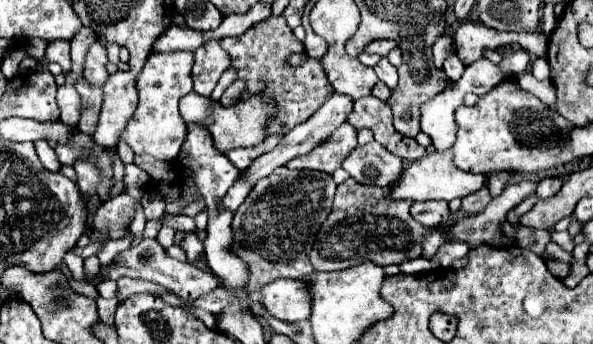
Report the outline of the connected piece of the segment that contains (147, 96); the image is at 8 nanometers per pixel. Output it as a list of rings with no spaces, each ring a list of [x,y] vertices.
[[[184,50],[152,54],[148,58],[146,66],[138,74],[138,108],[120,136],[120,140],[124,140],[134,150],[134,154],[152,154],[166,162],[176,160],[186,136],[186,126],[178,112],[178,102],[182,96],[192,92],[192,64],[194,52]]]

